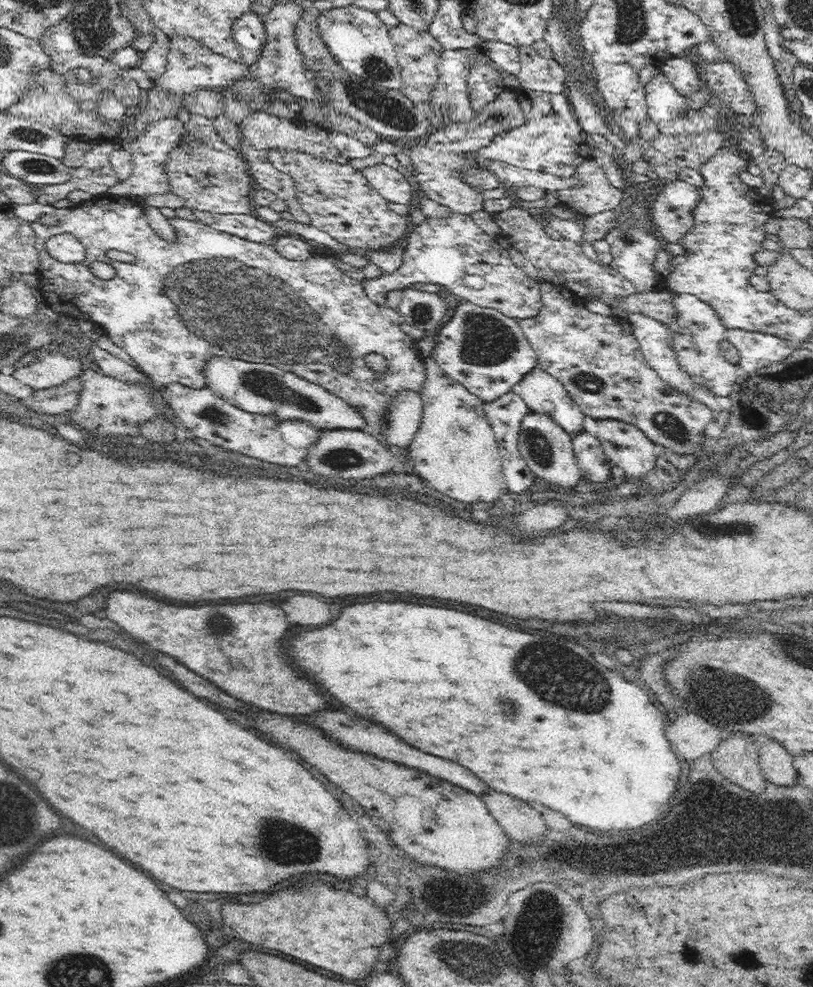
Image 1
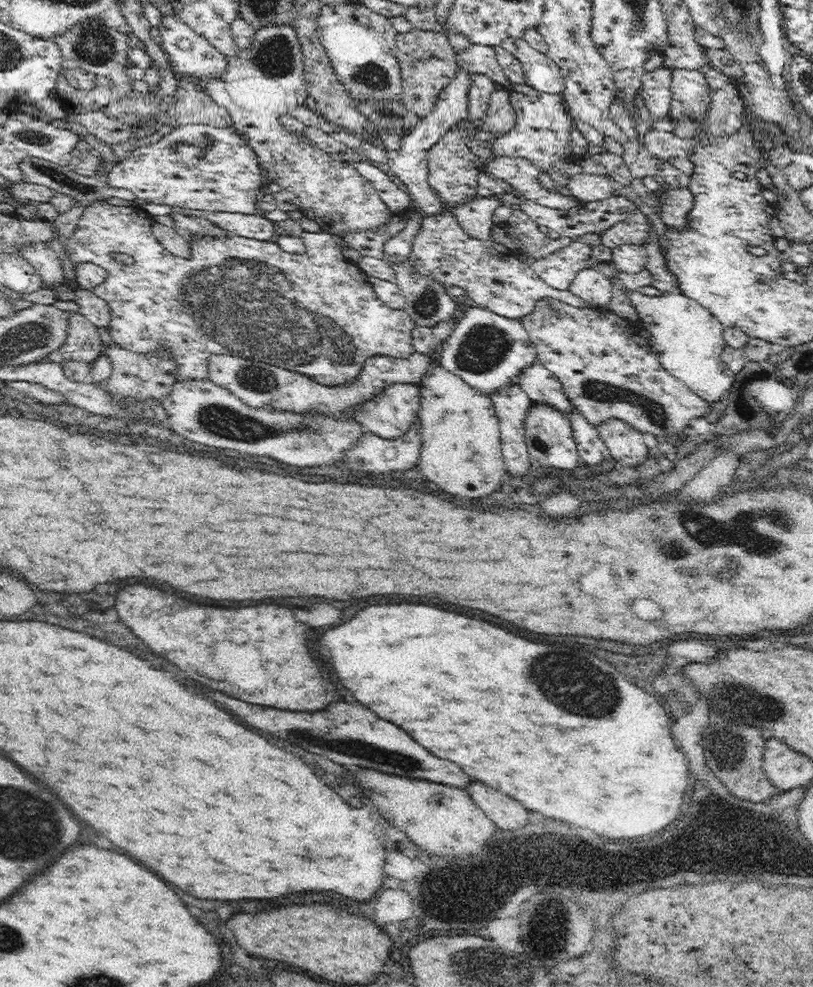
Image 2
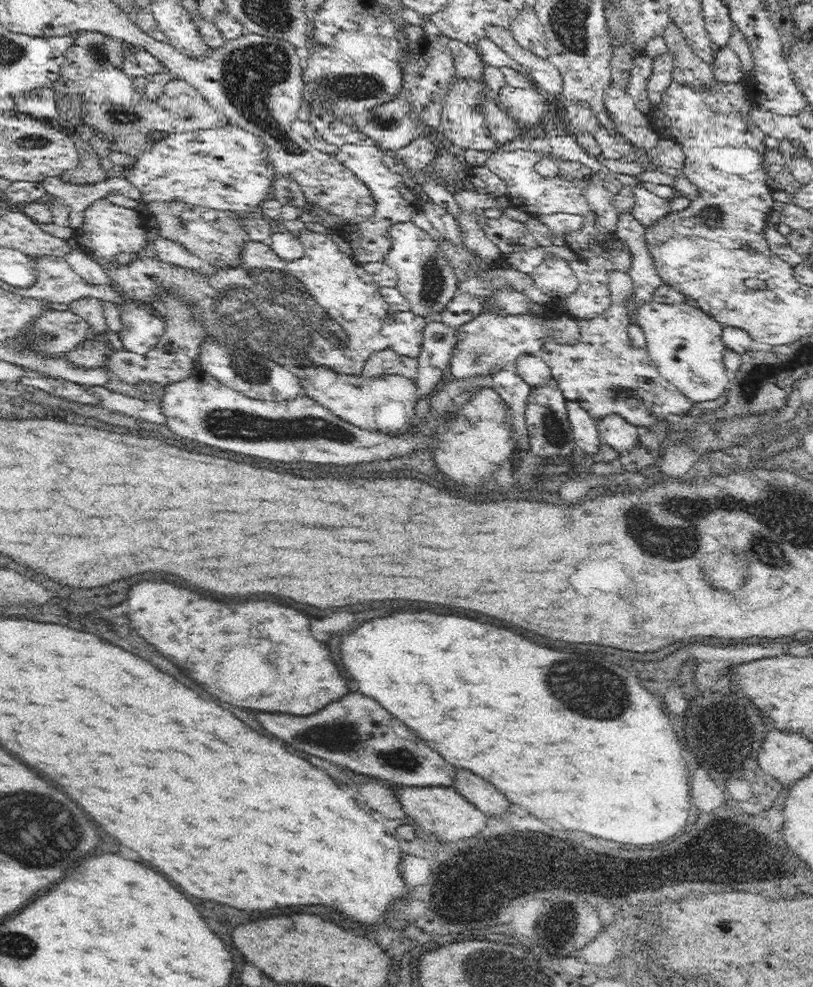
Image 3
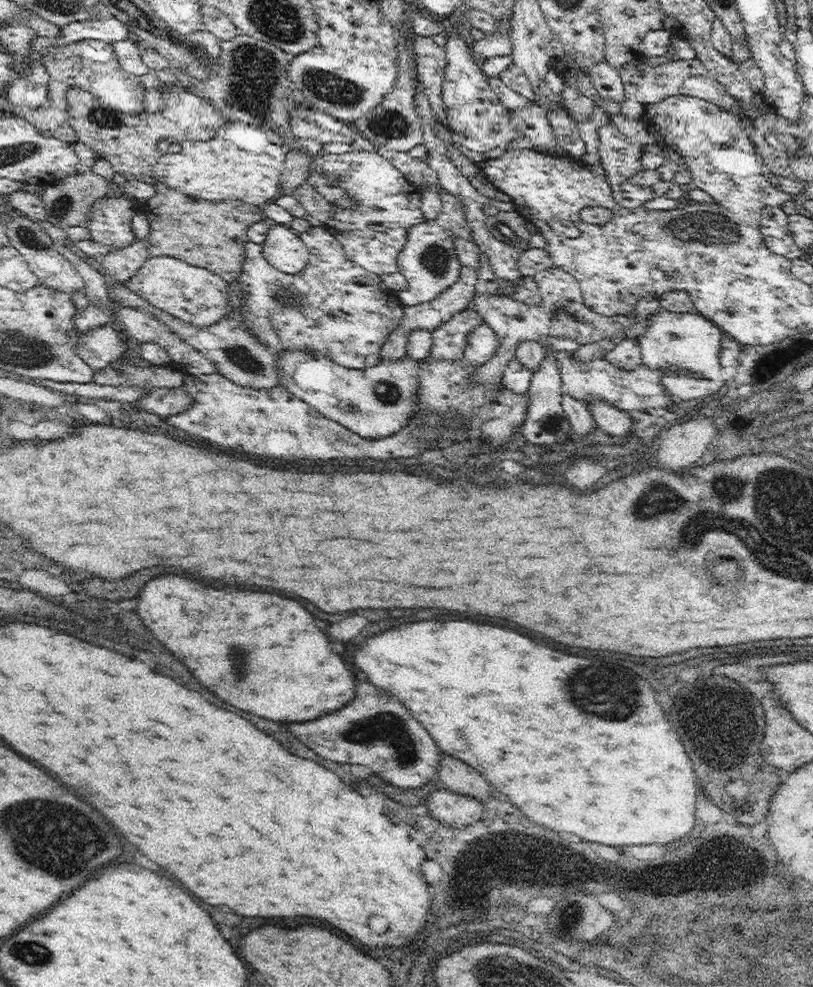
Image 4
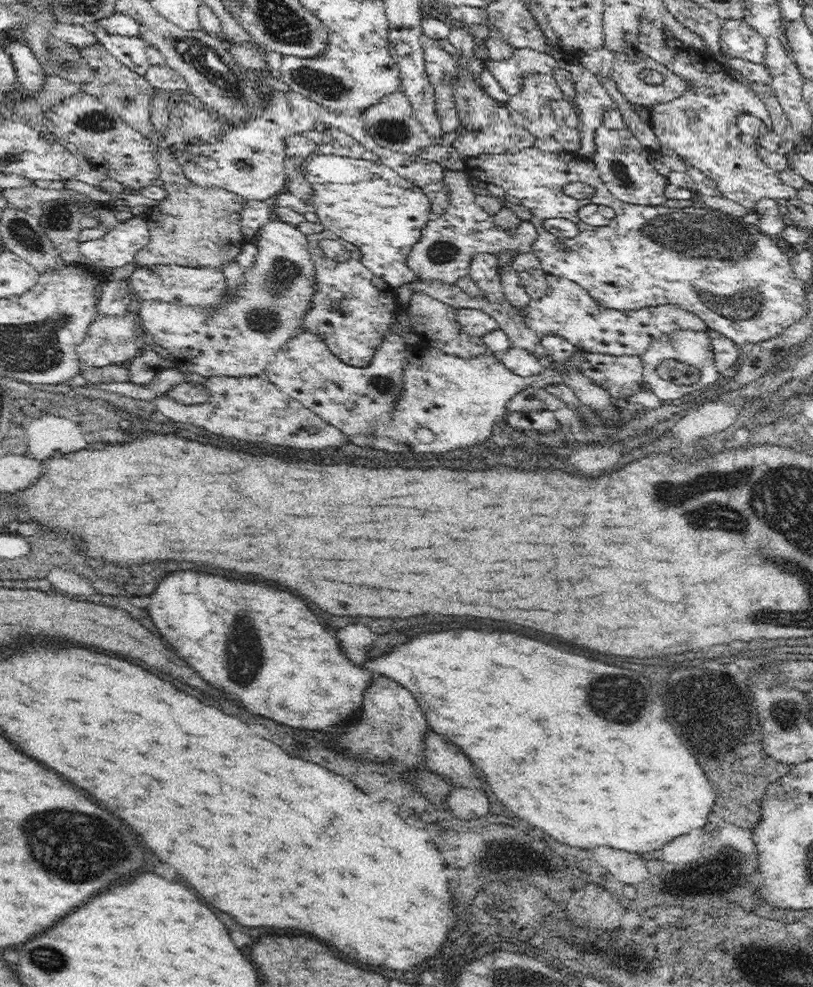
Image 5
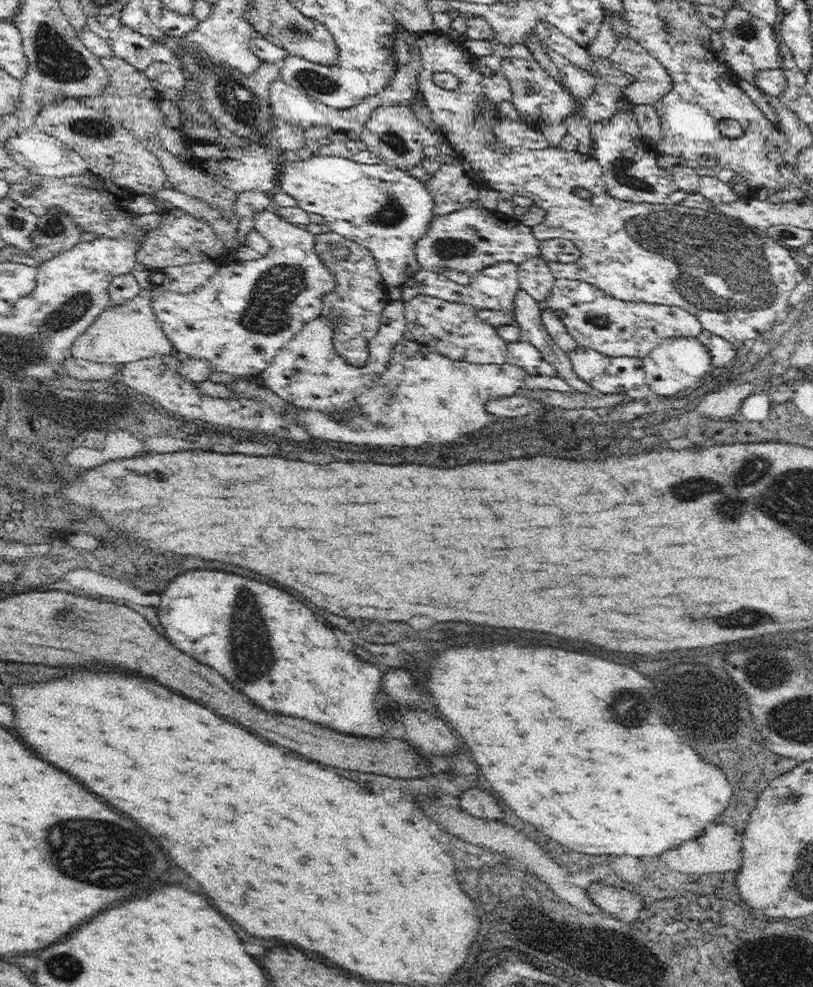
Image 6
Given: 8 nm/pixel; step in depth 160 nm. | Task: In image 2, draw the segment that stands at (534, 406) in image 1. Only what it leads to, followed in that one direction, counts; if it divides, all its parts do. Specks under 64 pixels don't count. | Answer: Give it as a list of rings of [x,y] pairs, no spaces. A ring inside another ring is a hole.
[[[538,361],[520,369],[517,381],[533,401],[547,400],[556,408],[570,410],[572,404],[562,392],[558,377]]]

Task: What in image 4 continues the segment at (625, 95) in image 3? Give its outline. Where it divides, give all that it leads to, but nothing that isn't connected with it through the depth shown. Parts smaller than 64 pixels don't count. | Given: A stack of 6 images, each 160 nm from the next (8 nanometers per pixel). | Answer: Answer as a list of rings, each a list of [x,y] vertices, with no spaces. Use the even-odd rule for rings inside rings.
[[[605,57],[602,60],[596,60],[588,68],[587,75],[594,84],[596,92],[601,96],[605,96],[612,101],[624,100],[623,82],[618,69],[612,66]]]

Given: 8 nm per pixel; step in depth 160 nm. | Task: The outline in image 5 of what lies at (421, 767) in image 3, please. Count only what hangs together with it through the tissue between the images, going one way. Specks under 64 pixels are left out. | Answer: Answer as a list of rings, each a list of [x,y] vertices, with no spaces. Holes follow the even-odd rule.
[[[380,675],[372,679],[366,691],[364,700],[364,716],[356,728],[344,728],[344,736],[336,738],[336,746],[348,748],[348,754],[364,756],[368,759],[384,761],[392,758],[394,761],[410,762],[416,765],[421,759],[420,732],[428,726],[428,716],[422,712],[414,694],[410,694],[398,682]]]

